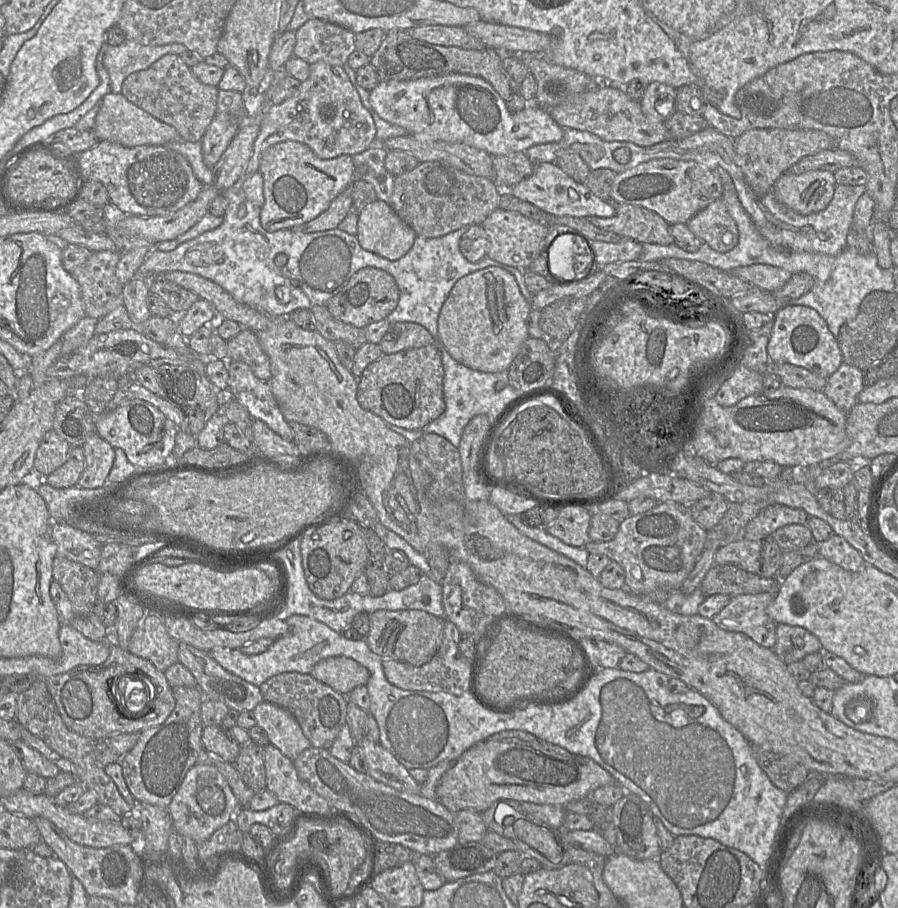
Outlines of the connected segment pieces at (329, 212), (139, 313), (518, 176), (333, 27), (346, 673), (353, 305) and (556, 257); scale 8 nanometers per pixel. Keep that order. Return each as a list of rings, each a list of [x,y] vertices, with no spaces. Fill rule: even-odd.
[[[349,185],[337,195],[337,197],[331,202],[328,209],[315,219],[301,226],[286,229],[298,229],[307,233],[312,233],[337,228],[340,222],[348,215],[351,203],[352,196]]]
[[[135,276],[123,287],[122,305],[125,307],[133,326],[144,323],[152,316],[147,305],[148,294],[147,283],[140,277]]]
[[[512,152],[492,156],[494,182],[502,189],[509,189],[532,175],[534,164],[526,152]]]
[[[310,18],[296,31],[294,57],[309,65],[323,61],[344,67],[356,50],[356,34],[341,25]]]
[[[333,656],[320,660],[310,675],[337,692],[348,695],[355,687],[368,683],[370,672],[352,658]]]
[[[365,267],[357,271],[326,306],[335,319],[364,328],[392,313],[398,304],[399,296],[399,287],[391,274],[379,268]]]
[[[547,225],[542,252],[547,253],[549,272],[558,283],[582,280],[597,271],[590,240],[569,226]]]

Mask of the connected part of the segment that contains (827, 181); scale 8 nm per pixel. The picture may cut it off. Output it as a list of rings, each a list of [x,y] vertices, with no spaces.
[[[830,171],[783,173],[773,184],[772,192],[780,203],[807,215],[822,211],[829,205],[836,185],[834,173]]]

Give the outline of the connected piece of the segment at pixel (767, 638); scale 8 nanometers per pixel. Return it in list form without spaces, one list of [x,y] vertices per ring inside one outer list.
[[[775,593],[742,594],[731,597],[729,604],[724,607],[712,620],[722,630],[740,632],[750,637],[757,644],[772,649],[776,644],[776,623],[768,616],[767,607],[775,598]]]

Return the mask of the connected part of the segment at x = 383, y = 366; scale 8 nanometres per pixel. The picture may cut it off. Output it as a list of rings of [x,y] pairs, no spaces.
[[[435,344],[383,354],[379,359],[370,363],[358,378],[357,400],[363,409],[378,415],[385,422],[407,430],[418,430],[437,419],[446,409],[443,377],[442,358]]]

